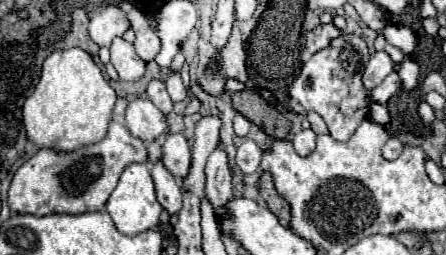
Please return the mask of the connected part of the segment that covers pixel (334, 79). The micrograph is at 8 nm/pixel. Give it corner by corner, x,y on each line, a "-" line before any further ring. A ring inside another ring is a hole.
341,34
327,48
315,52
301,68
301,74
289,86
289,96
307,112
317,112
335,140
347,140
369,116
369,90
361,84
361,72
369,62
367,44
355,34

